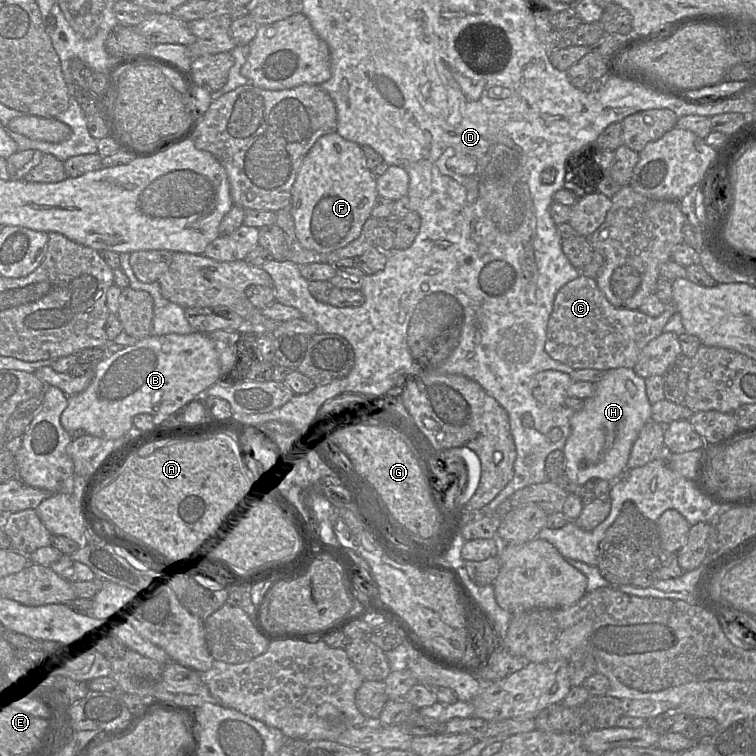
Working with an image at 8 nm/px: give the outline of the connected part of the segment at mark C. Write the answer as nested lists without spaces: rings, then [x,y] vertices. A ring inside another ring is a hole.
[[[580,275],[557,293],[548,321],[545,351],[553,360],[572,369],[592,369],[602,373],[617,368],[633,368],[641,350],[664,331],[668,320],[677,313],[675,306],[666,306],[658,317],[650,317],[639,310],[617,309],[612,306],[597,286],[595,279]]]

